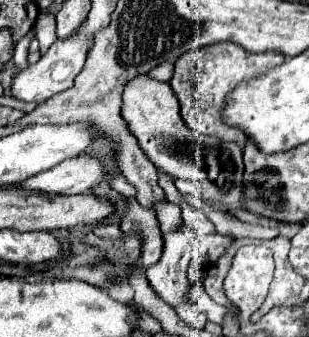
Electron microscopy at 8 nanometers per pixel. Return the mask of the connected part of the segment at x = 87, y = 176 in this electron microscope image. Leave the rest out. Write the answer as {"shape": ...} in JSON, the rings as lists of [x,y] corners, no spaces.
{"shape":[[[80,155],[74,159],[66,159],[64,163],[58,163],[56,167],[42,171],[40,175],[28,177],[16,187],[52,195],[80,195],[100,183],[106,175],[108,173],[98,159],[94,159],[92,155]]]}

